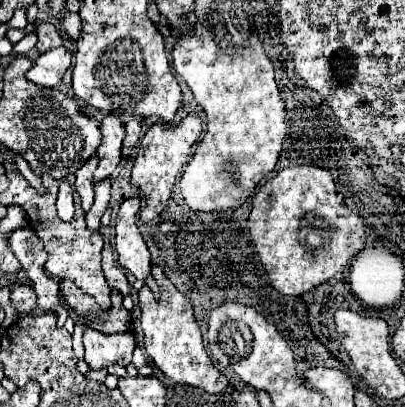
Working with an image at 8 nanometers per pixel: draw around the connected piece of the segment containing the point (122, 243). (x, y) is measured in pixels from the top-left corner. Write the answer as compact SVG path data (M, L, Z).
M140 198L122 202L116 216L116 252L120 266L134 274L134 278L144 280L150 274L150 252L136 226L138 208Z

